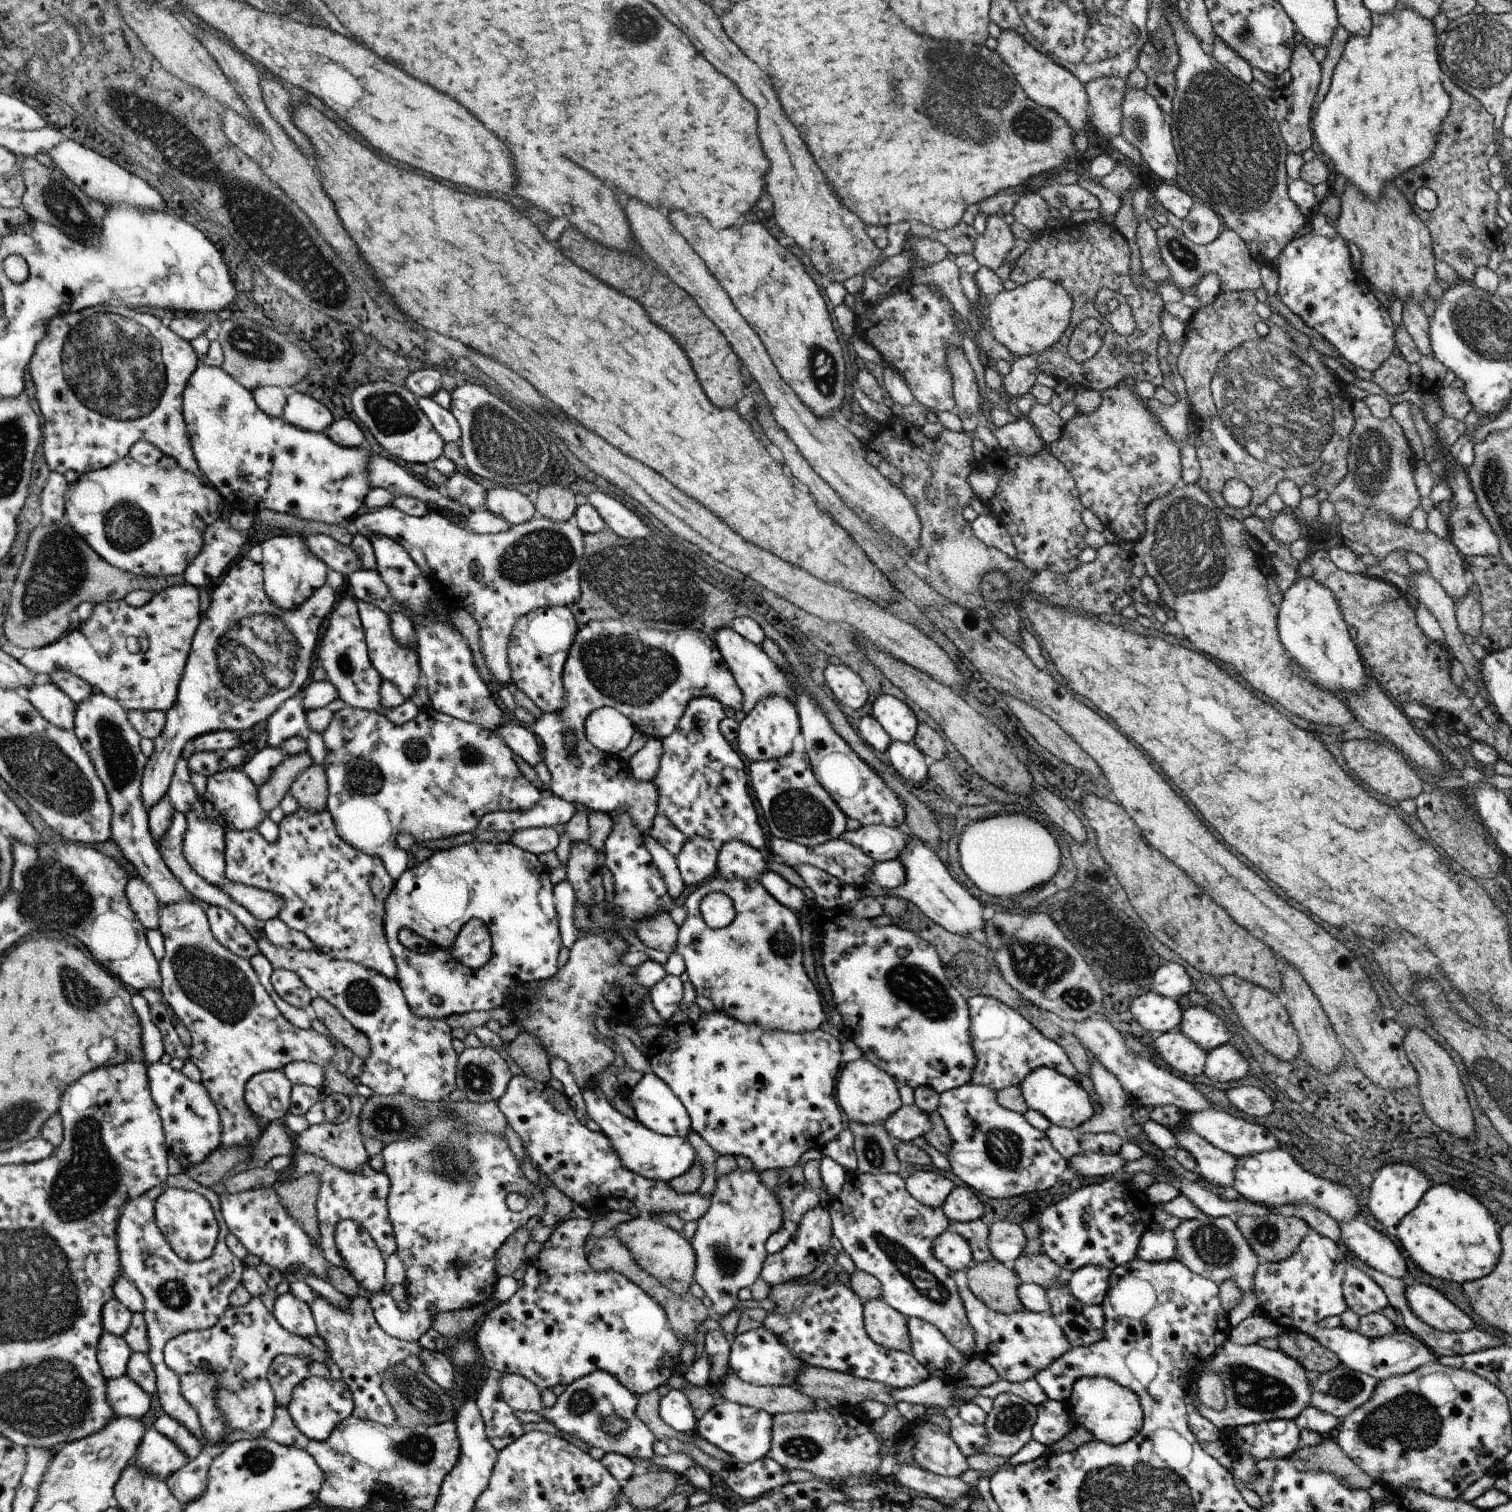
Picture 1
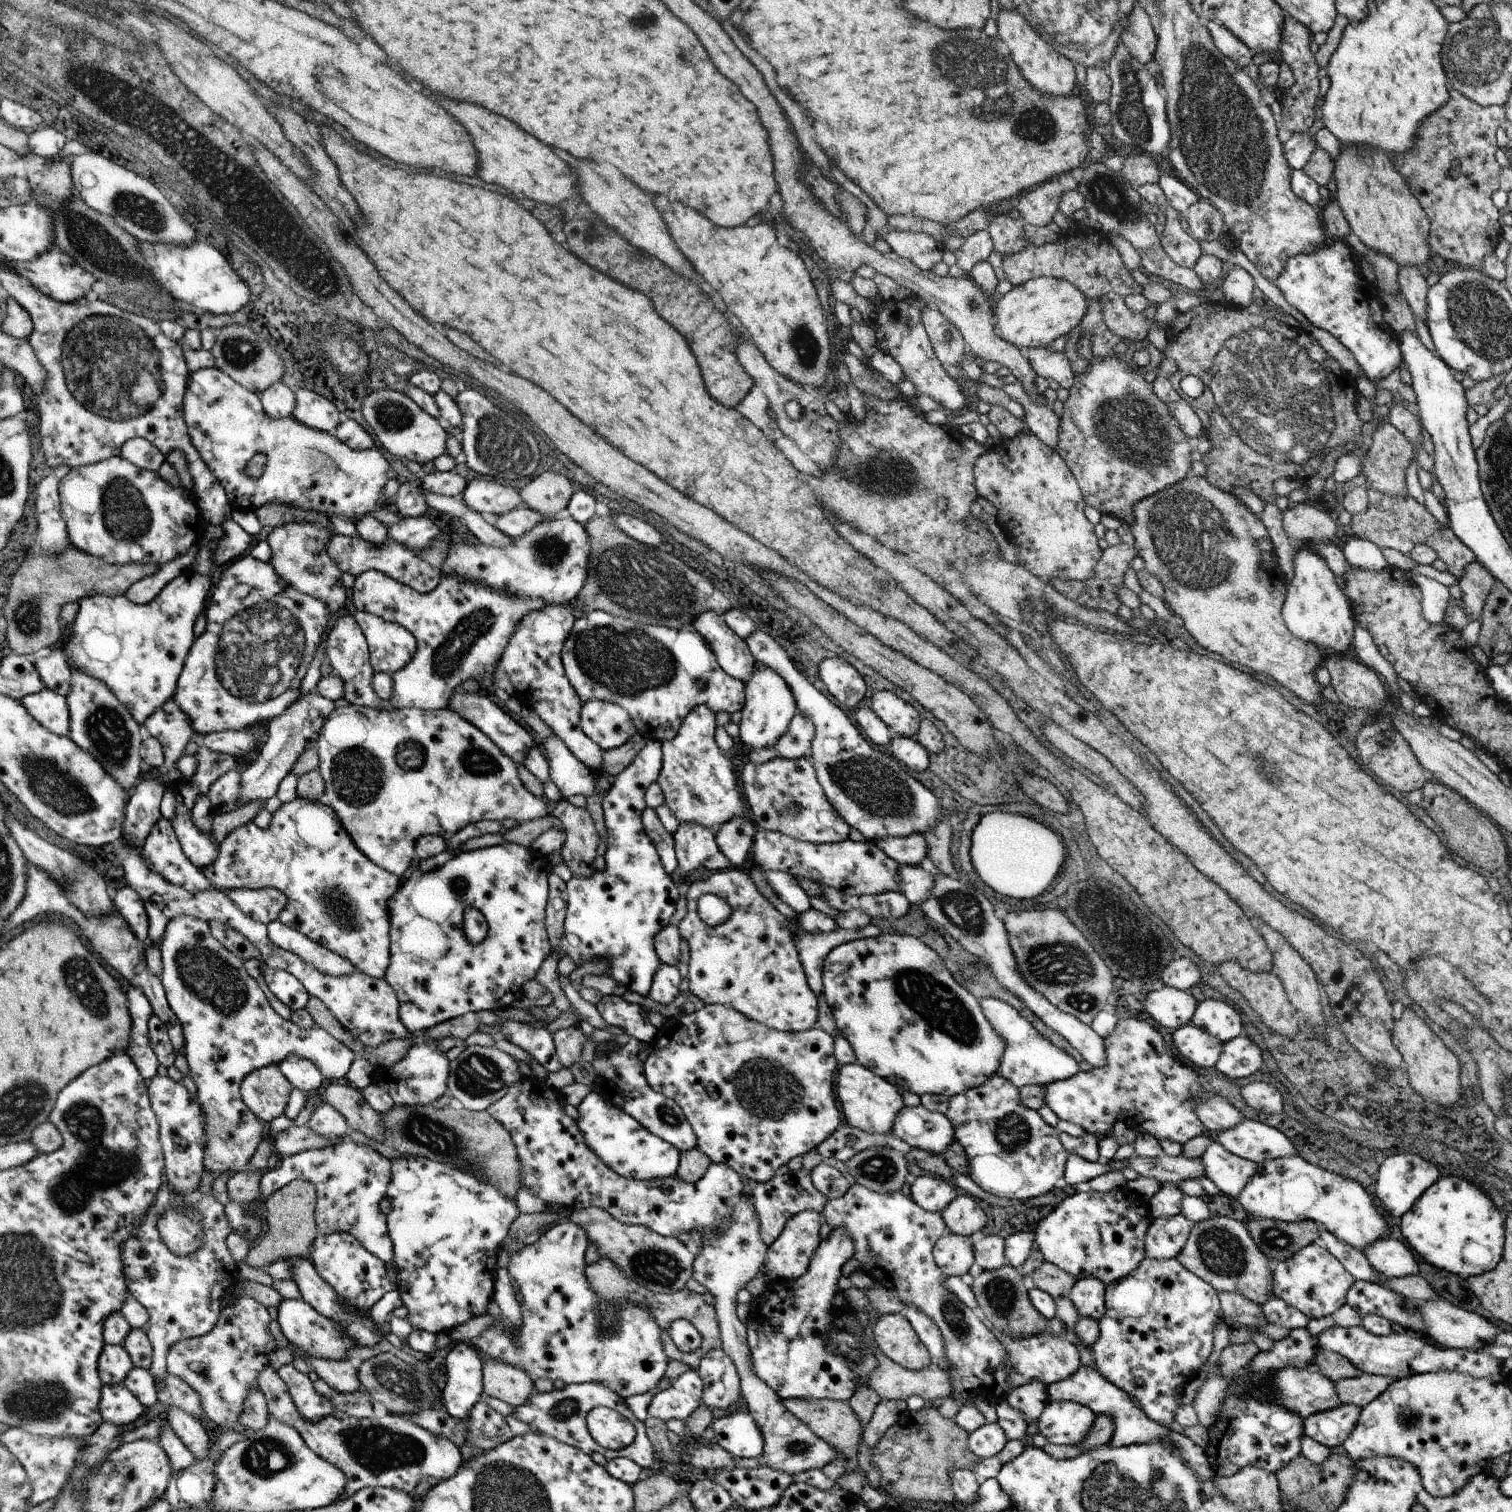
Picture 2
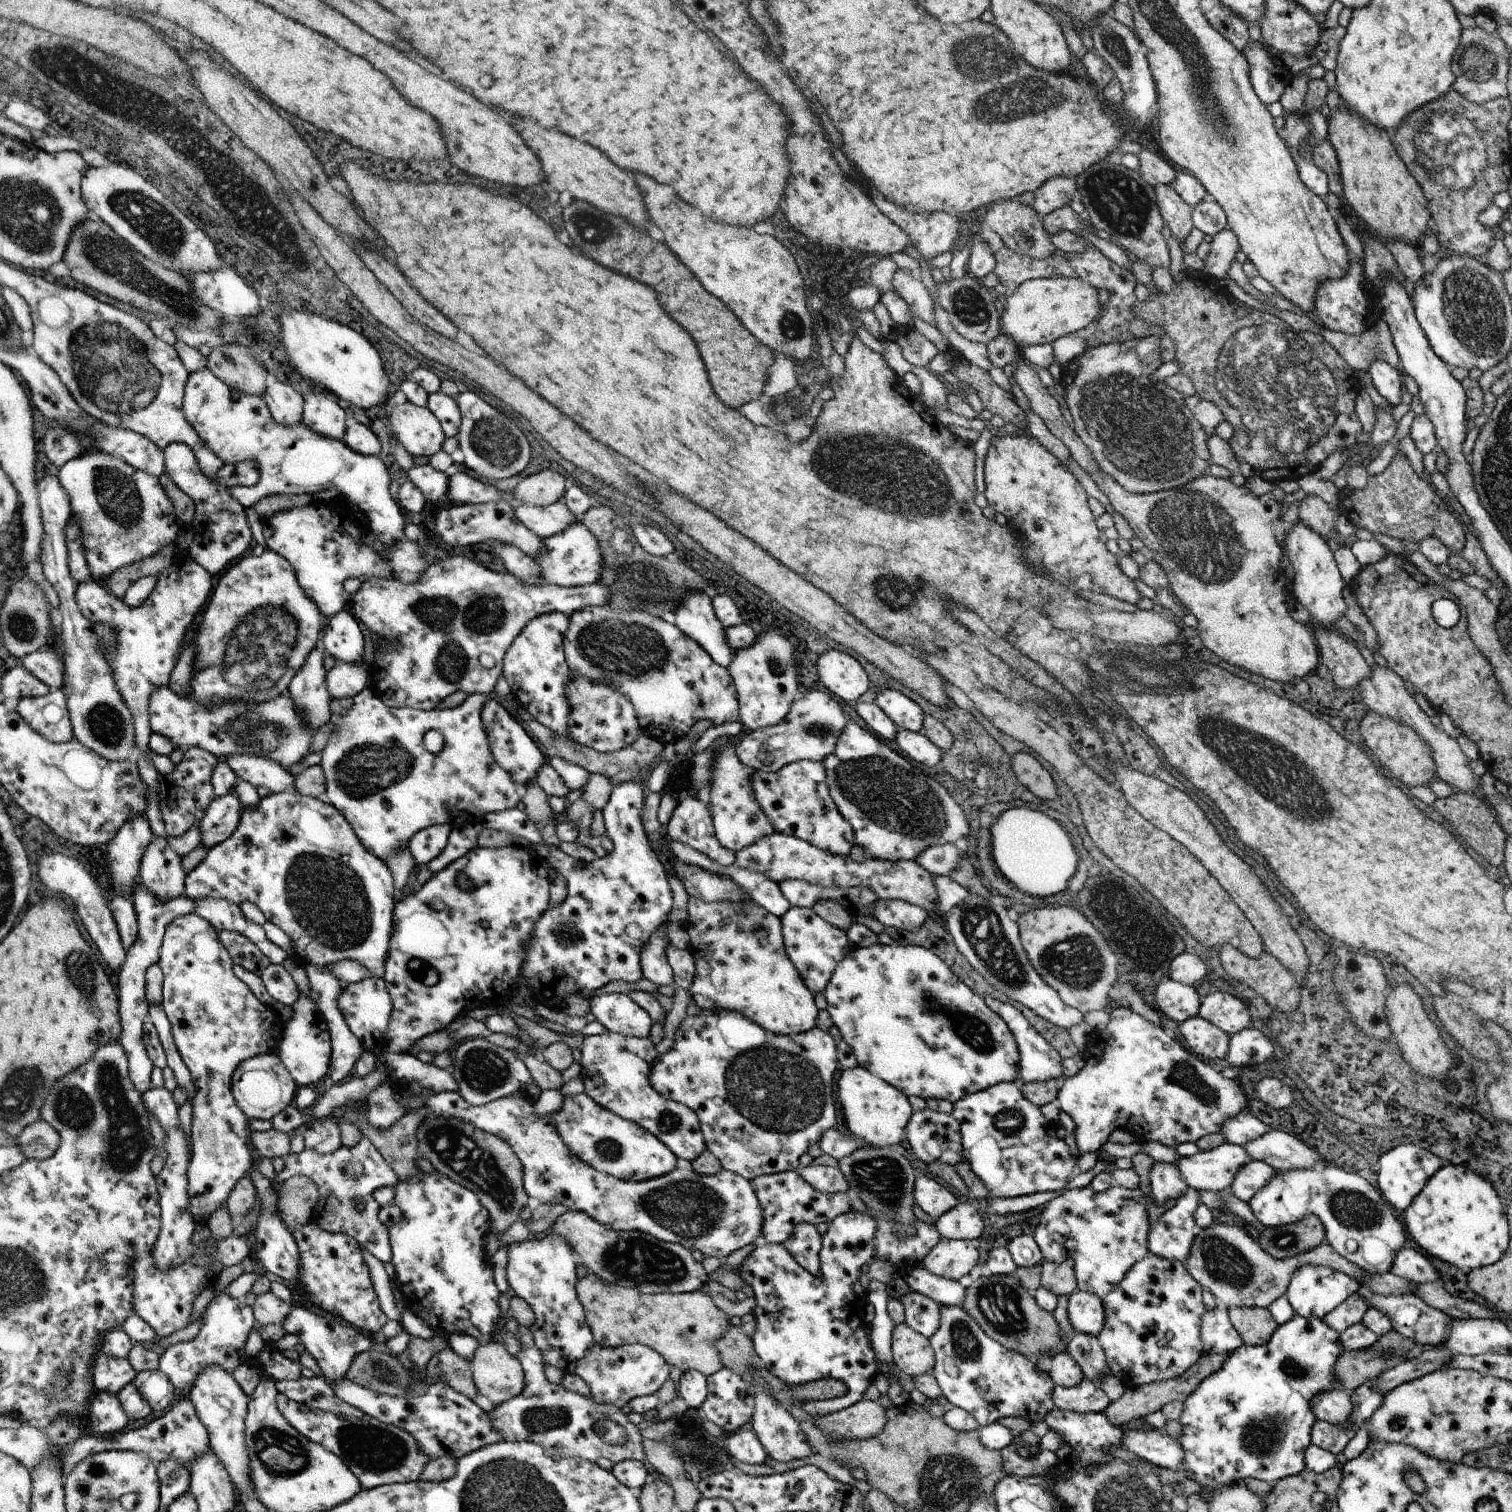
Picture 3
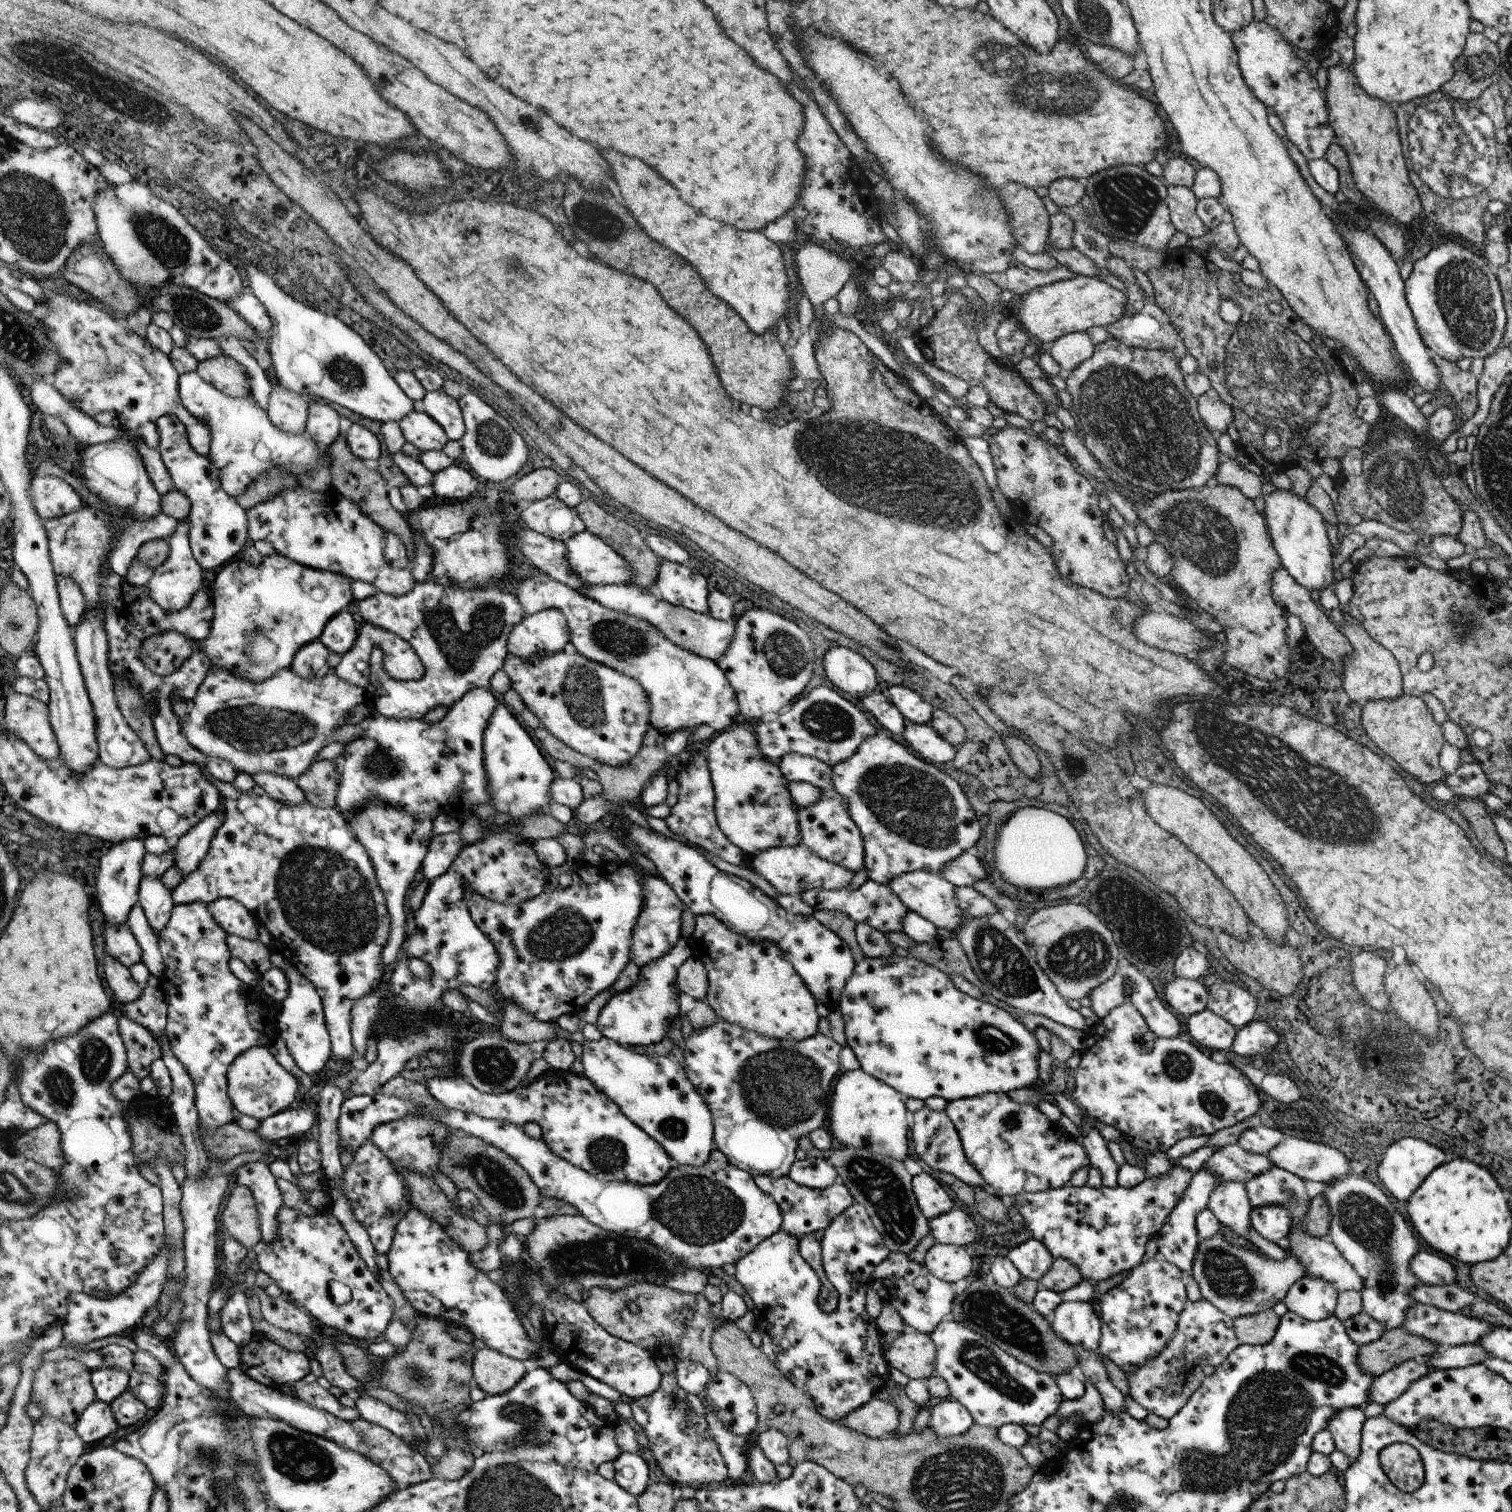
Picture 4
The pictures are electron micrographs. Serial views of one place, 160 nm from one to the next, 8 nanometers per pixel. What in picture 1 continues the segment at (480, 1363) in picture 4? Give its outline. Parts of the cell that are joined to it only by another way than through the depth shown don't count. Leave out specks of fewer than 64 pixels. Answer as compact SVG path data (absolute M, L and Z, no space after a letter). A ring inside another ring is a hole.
M502 1373L497 1383L501 1397L510 1408L538 1413L544 1408L541 1390L524 1375Z

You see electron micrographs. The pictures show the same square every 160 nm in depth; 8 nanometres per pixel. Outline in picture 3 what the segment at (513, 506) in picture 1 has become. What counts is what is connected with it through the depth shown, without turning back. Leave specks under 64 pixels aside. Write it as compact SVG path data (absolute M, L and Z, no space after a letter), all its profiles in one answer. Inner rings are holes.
M452 470L449 475L447 496L454 504L482 504L496 499L508 500L509 493L502 493L490 483L481 482L460 471ZM508 496L508 498L506 498Z

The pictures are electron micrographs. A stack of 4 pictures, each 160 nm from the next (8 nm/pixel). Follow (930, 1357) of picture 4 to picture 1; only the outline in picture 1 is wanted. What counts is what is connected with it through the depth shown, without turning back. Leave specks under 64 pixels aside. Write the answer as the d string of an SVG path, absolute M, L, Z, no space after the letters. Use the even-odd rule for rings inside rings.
M884 1299L864 1303L864 1323L870 1337L884 1348L911 1354L908 1318L895 1307L888 1306Z

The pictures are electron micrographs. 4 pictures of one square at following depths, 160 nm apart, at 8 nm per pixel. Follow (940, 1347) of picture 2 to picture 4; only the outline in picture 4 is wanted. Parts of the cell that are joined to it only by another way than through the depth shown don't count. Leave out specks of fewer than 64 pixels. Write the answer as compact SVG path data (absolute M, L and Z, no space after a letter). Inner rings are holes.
M890 1251L873 1270L870 1287L877 1291L884 1305L895 1308L905 1324L918 1332L930 1335L940 1321L950 1317L954 1294L948 1281L936 1278L924 1264L911 1260L908 1255Z

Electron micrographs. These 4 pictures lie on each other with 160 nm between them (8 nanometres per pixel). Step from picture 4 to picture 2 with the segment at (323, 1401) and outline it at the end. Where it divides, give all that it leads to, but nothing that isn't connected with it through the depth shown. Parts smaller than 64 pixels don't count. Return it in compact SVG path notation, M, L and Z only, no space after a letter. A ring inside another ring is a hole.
M322 1379L312 1382L314 1390L320 1396L327 1398L336 1411L345 1412L347 1415L352 1415L356 1418L372 1418L374 1410L372 1407L371 1396L361 1386L361 1390L354 1394L342 1394L337 1390L330 1388Z

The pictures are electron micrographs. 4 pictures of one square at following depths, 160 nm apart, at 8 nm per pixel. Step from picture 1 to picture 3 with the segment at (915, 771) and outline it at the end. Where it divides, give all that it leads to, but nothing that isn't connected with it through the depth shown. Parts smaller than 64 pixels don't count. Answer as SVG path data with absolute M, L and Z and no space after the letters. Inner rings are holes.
M898 728L894 740L901 755L924 768L938 765L943 758L944 750L920 731Z

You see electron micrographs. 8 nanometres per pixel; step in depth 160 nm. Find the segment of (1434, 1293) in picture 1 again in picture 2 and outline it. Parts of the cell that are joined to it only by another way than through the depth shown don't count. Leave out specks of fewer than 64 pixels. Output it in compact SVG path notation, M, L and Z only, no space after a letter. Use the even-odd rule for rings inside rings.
M1441 1298L1420 1303L1418 1306L1423 1316L1428 1338L1443 1349L1478 1351L1492 1343L1496 1335L1501 1332L1494 1325L1494 1322L1485 1319L1478 1313L1459 1308Z

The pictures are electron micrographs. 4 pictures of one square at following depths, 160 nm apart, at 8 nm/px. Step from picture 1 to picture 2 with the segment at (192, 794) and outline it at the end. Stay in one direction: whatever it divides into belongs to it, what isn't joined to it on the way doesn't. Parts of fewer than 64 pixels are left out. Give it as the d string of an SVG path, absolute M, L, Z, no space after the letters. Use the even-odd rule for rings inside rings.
M168 699L142 725L142 731L144 736L156 737L160 741L165 756L163 770L167 785L173 788L175 782L182 778L176 761L183 756L188 742L199 739L191 719L174 699Z

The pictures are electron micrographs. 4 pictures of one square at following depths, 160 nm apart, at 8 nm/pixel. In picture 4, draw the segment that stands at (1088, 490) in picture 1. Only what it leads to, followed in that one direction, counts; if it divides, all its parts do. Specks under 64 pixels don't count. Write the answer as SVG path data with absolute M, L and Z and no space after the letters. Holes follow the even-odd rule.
M1113 337L1105 342L1100 342L1095 346L1094 354L1079 364L1067 376L1067 390L1072 396L1072 412L1076 414L1078 424L1077 432L1085 432L1084 438L1087 449L1095 456L1102 469L1106 473L1112 474L1117 480L1122 478L1126 484L1132 484L1132 489L1144 493L1154 492L1160 495L1166 491L1180 491L1188 489L1200 489L1206 482L1217 473L1220 462L1218 461L1219 446L1217 445L1217 435L1215 435L1202 420L1197 409L1197 398L1188 390L1185 385L1185 376L1179 367L1179 359L1174 356L1172 351L1165 350L1146 350L1142 347L1129 347L1123 342Z

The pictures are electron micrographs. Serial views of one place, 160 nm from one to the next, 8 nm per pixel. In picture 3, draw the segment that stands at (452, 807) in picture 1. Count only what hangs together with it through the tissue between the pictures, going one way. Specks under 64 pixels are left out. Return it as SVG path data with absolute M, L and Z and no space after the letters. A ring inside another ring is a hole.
M366 688L353 697L353 705L347 710L347 713L341 718L335 718L333 731L330 733L328 744L321 750L322 759L320 766L326 774L327 792L323 799L331 803L347 818L351 826L355 829L355 833L364 842L364 846L368 846L368 850L372 850L380 859L387 859L389 854L395 853L400 849L408 849L411 844L411 838L419 833L420 830L427 829L429 826L441 825L442 823L450 823L452 828L463 826L466 824L483 824L484 818L488 813L502 812L503 810L513 809L521 800L522 793L511 778L507 771L495 761L492 754L490 742L487 739L486 727L483 725L482 710L484 709L488 696L482 693L474 693L468 695L460 706L453 709L432 709L431 711L421 711L420 709L411 708L388 708L370 689ZM428 730L436 730L440 732L444 738L444 745L442 750L438 753L430 753L422 740L424 734Z

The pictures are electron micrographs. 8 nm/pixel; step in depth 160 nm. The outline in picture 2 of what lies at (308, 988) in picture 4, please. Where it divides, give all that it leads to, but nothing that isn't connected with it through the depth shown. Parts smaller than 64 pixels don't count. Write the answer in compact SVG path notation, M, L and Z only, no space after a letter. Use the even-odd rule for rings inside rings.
M292 1055L278 1064L292 1086L303 1091L316 1090L323 1086L325 1076L320 1069L307 1058Z

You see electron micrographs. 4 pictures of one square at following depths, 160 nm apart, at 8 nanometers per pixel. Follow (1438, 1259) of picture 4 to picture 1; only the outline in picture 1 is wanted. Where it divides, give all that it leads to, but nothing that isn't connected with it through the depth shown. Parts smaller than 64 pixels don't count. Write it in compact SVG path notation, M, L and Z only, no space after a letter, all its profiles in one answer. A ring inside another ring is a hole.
M1361 1218L1339 1224L1342 1252L1348 1251L1368 1266L1395 1279L1409 1274L1406 1261L1388 1236L1366 1224Z

